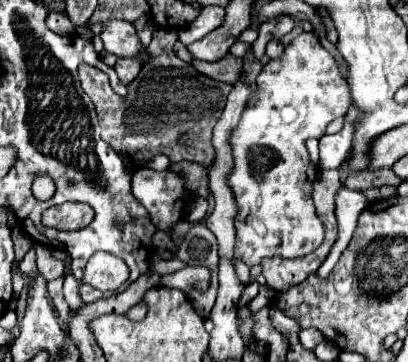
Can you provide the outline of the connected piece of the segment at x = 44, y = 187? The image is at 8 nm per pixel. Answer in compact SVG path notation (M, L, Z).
M36 177L34 179L34 185L32 185L32 195L36 197L36 199L40 199L40 201L46 201L46 199L50 199L52 195L56 193L56 185L54 185L54 181L50 179L50 177Z

